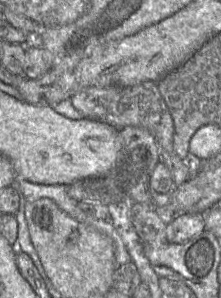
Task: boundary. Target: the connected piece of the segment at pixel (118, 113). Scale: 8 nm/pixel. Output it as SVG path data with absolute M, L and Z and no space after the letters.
M144 81L130 87L88 87L72 96L70 101L85 118L109 124L118 130L127 126L148 130L158 143L160 162L164 162L171 173L173 189L190 178L191 171L186 159L181 159L173 149L173 118L159 92L157 82Z

